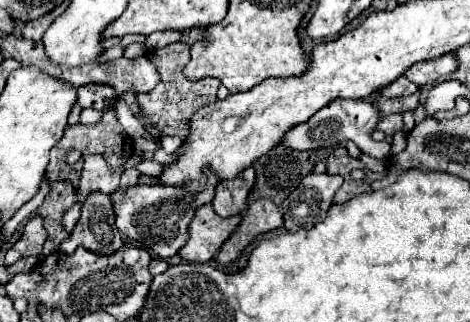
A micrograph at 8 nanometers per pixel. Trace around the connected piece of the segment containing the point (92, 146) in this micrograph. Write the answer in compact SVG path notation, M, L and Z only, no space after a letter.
M107 111L101 121L97 121L95 125L67 125L65 127L65 133L61 137L61 141L51 149L51 159L49 159L49 165L47 165L47 177L49 181L67 181L73 183L77 187L79 183L79 177L81 177L81 161L73 165L73 169L67 173L67 163L65 163L65 153L69 149L79 149L83 153L83 157L87 155L101 155L109 169L111 171L117 171L121 167L123 161L127 161L131 155L133 155L133 145L131 145L131 139L127 137L127 133L123 131L123 127L119 125L117 117L115 117L115 111Z

